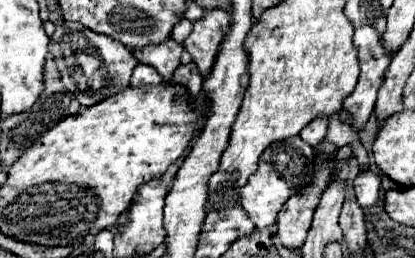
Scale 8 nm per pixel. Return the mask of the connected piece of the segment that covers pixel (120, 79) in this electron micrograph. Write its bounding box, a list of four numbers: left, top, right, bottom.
[51,22,139,106]

